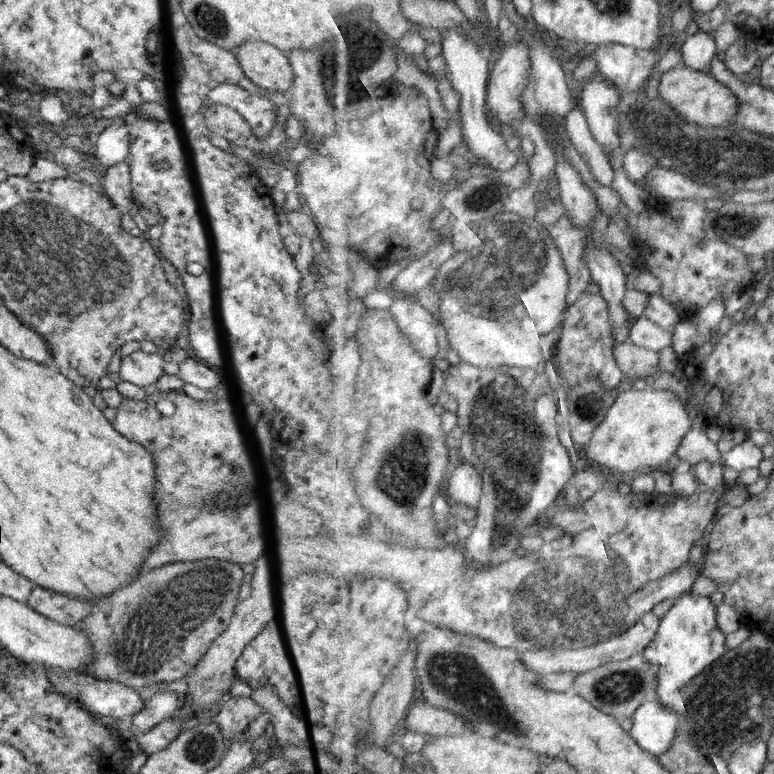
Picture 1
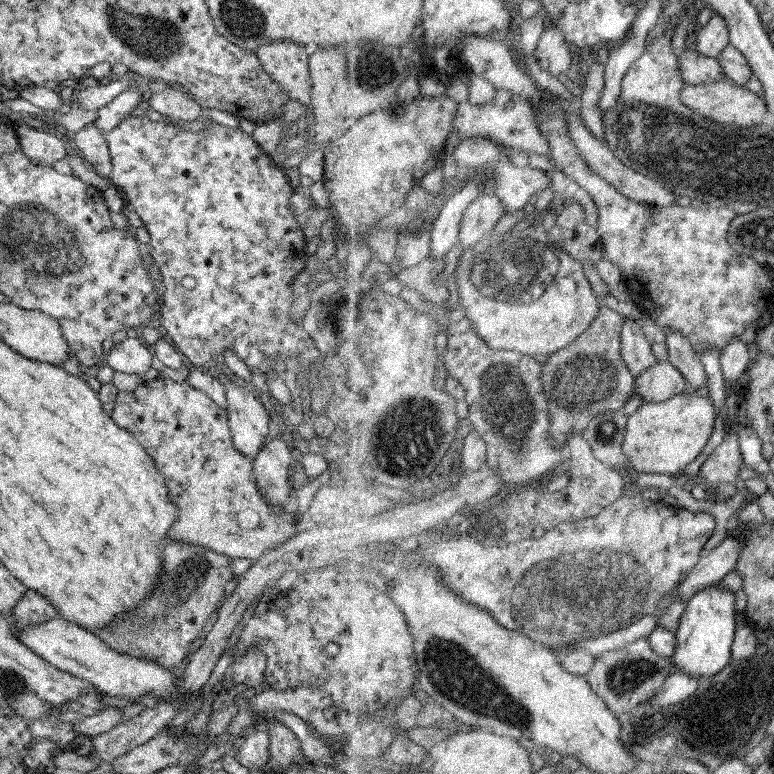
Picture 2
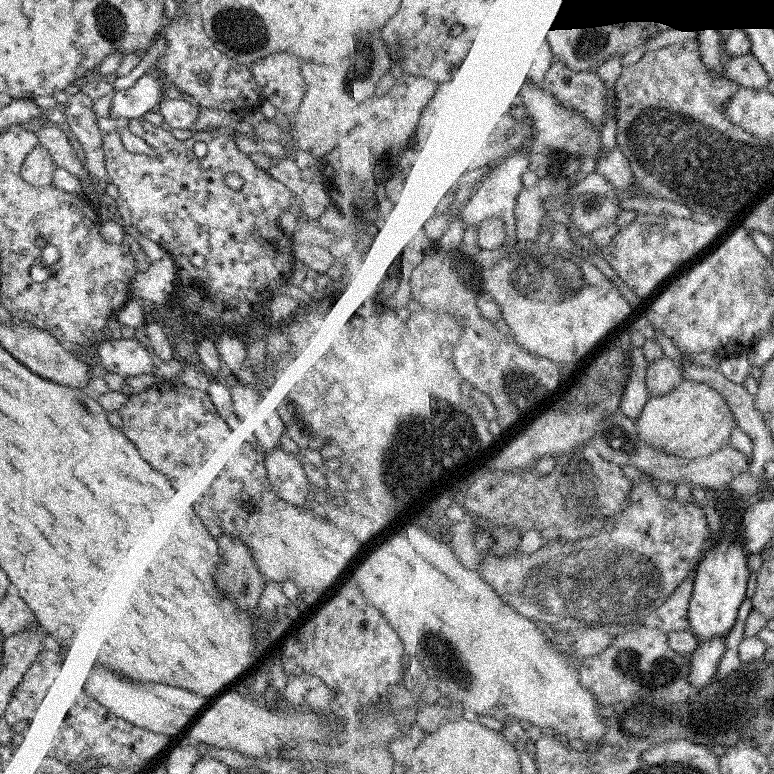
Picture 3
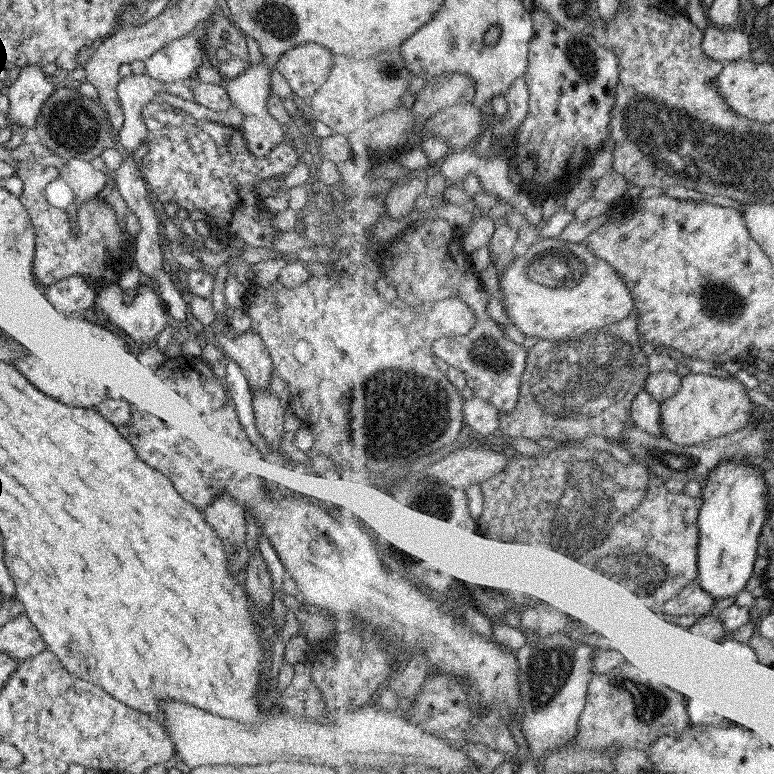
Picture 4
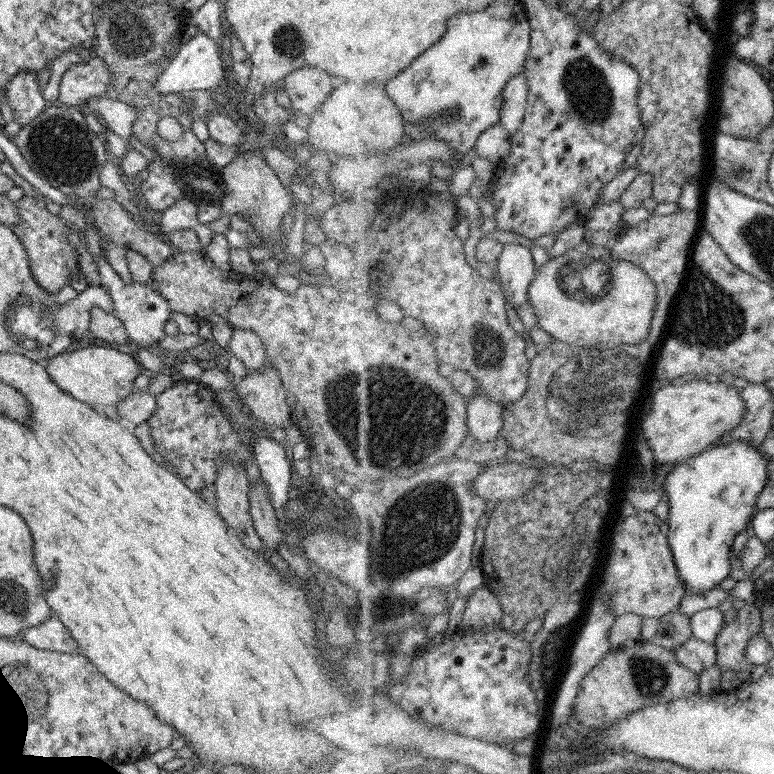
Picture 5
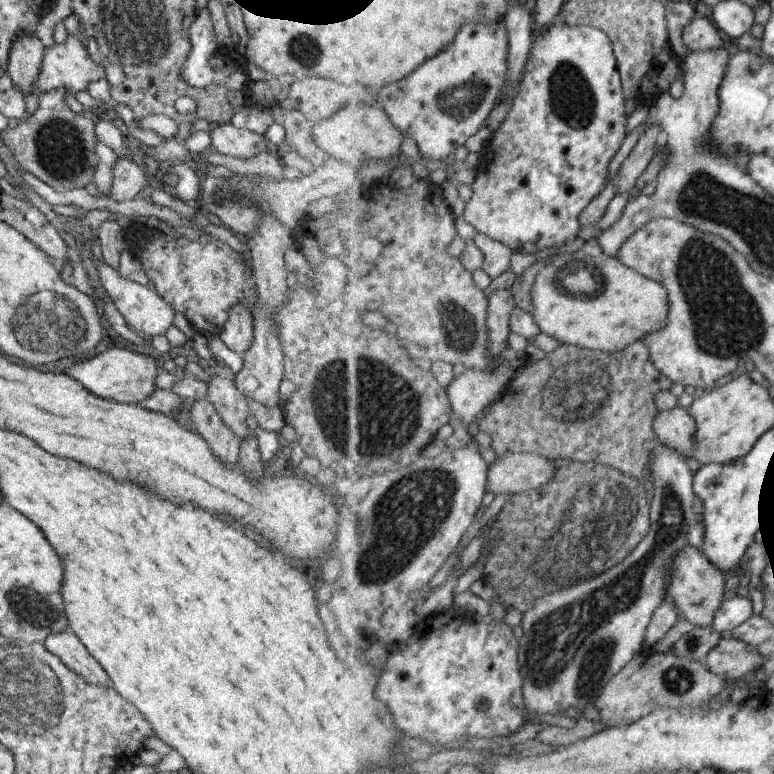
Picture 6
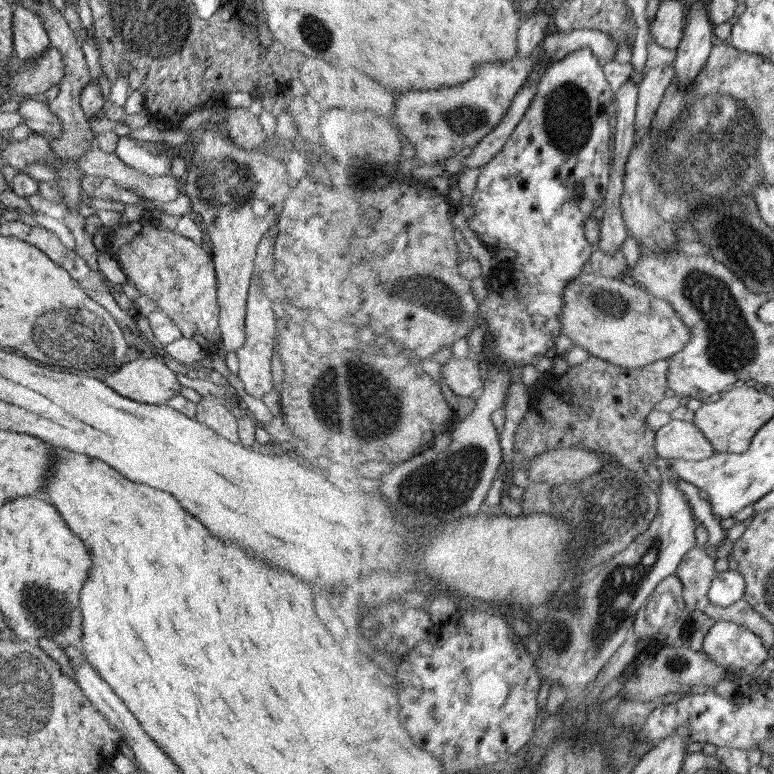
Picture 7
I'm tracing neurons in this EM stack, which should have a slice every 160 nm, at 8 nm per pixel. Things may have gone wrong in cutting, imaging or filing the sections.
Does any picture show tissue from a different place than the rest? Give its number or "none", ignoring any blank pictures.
none

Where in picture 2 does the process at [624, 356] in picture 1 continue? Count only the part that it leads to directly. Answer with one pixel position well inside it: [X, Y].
[663, 382]

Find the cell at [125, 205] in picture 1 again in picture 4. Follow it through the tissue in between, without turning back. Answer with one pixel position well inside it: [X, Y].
[129, 46]

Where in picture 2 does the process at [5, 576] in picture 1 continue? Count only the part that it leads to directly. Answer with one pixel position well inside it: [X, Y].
[0, 590]

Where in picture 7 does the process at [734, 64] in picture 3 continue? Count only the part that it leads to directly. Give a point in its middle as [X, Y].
[668, 27]

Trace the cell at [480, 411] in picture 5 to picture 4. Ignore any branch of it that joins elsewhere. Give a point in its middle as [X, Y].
[481, 416]

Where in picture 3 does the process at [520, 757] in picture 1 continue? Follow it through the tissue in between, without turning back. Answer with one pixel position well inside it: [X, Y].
[466, 766]

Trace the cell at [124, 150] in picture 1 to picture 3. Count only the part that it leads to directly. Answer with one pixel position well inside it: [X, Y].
[146, 95]

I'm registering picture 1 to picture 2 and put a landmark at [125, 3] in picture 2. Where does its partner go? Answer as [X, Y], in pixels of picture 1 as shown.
[150, 11]

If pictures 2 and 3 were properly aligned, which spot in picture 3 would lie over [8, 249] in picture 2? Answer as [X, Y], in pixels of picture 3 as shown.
[0, 252]

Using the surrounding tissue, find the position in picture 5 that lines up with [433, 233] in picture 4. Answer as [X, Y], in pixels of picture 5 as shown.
[442, 242]

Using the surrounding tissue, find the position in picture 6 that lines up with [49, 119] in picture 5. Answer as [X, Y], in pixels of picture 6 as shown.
[46, 118]

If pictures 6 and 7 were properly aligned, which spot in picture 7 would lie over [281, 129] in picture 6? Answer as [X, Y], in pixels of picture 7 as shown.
[273, 103]

